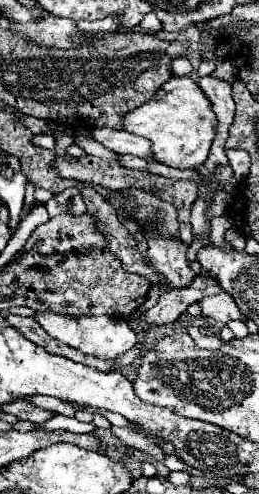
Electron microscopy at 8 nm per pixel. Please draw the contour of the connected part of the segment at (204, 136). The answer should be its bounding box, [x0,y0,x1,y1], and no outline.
[124,76,218,168]

